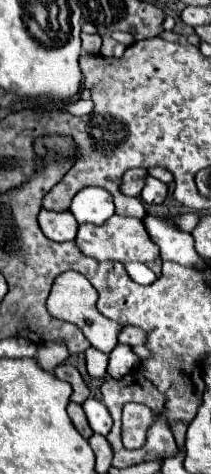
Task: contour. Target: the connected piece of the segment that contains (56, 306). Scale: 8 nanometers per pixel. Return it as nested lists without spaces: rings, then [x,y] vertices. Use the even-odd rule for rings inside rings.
[[[65,271],[61,273],[55,281],[53,281],[53,289],[47,297],[46,307],[49,313],[63,321],[75,323],[87,337],[87,341],[99,349],[101,353],[111,353],[111,349],[117,345],[117,333],[121,329],[119,323],[113,323],[109,319],[105,319],[97,307],[97,291],[95,287],[77,271]]]

